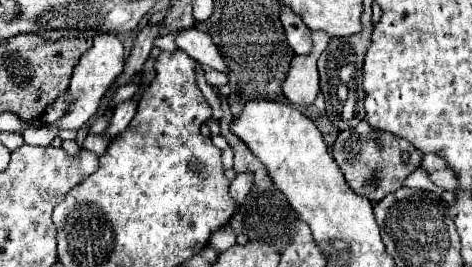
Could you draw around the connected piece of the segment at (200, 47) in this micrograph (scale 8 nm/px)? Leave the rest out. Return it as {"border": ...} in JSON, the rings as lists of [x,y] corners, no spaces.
{"border":[[[194,27],[184,29],[176,35],[176,45],[178,45],[178,49],[182,49],[190,57],[194,57],[198,63],[226,73],[226,63],[224,63],[222,55],[218,53],[218,47],[212,43],[212,39],[206,33],[202,33]]]}

